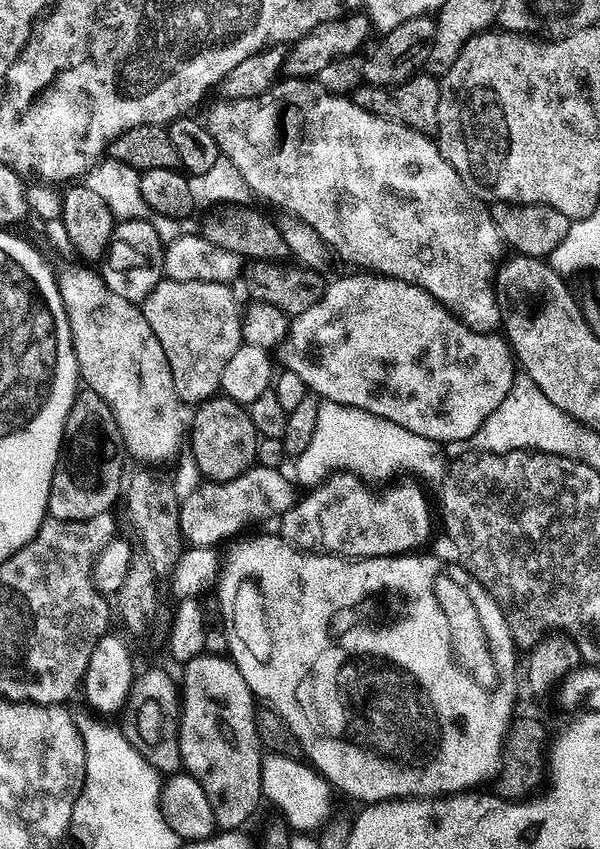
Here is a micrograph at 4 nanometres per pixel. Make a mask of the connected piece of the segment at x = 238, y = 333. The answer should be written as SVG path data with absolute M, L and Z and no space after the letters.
M165 278L142 301L146 322L150 322L150 330L154 330L154 338L158 338L166 354L166 362L170 362L170 378L174 380L174 390L178 398L189 406L209 400L220 392L222 370L226 370L226 362L234 358L234 350L238 350L244 339L242 304L240 308L232 290L229 285L218 282L178 282Z

